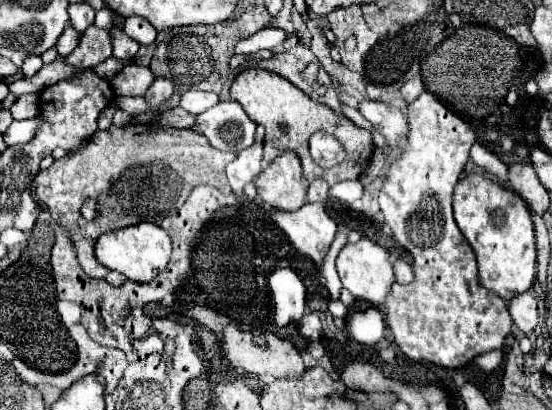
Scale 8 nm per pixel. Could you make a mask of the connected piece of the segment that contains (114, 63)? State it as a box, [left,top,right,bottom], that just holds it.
[93,56,123,80]

